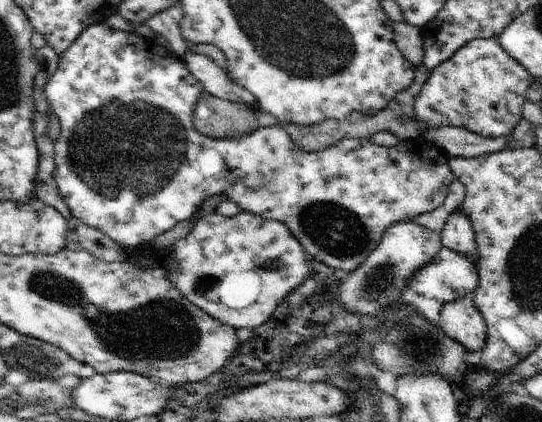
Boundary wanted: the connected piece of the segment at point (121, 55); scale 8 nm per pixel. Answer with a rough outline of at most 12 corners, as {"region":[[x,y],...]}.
{"region":[[90,24],[45,98],[58,191],[121,247],[212,196],[355,270],[456,179],[422,136],[205,137],[203,85]]}

